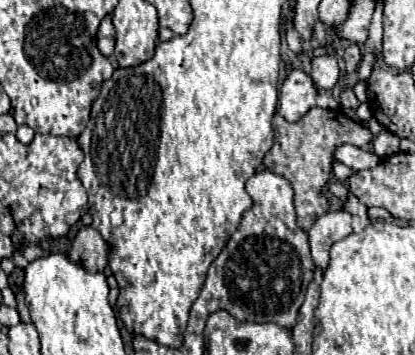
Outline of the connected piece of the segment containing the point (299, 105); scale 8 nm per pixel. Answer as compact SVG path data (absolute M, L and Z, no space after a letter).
M291 70L279 88L277 112L289 122L297 122L313 106L331 108L331 92L315 90L303 70Z

